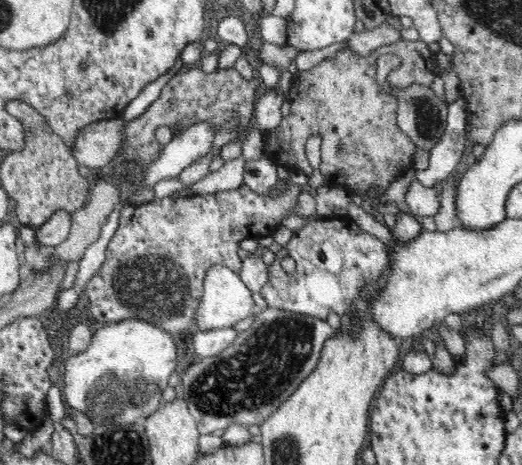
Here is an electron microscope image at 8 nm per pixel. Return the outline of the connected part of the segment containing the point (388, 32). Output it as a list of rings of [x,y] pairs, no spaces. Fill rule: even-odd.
[[[384,22],[382,26],[372,28],[372,30],[366,30],[364,34],[358,34],[354,30],[354,34],[350,36],[350,40],[352,40],[352,46],[348,50],[358,52],[362,56],[370,56],[376,50],[382,50],[384,46],[398,44],[398,42],[402,42],[406,38],[402,36],[402,30],[398,30],[398,28],[390,26],[388,22]]]

